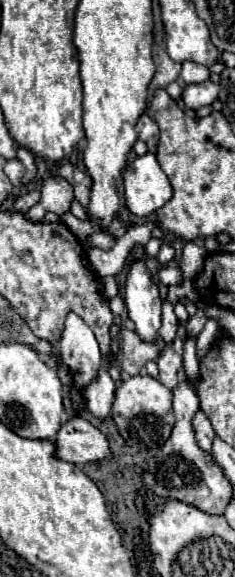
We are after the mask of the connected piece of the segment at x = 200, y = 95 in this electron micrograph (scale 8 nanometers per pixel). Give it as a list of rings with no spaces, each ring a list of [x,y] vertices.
[[[205,81],[201,85],[185,85],[183,101],[189,109],[199,109],[203,105],[211,105],[219,97],[219,85]]]

